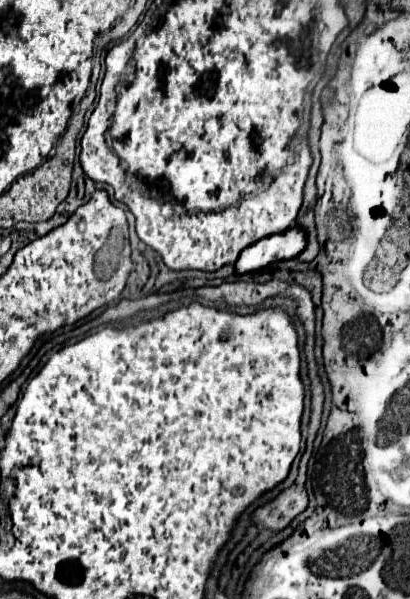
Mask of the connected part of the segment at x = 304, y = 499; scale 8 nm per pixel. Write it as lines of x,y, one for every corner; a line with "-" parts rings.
296,480
290,488
282,490
274,500
256,508
250,516
250,520
264,524
270,530
282,530
306,506
308,506
308,494
304,490
304,482

